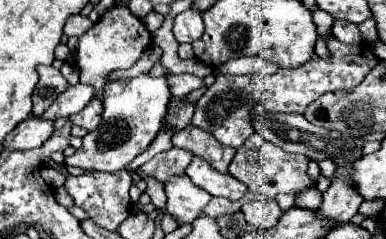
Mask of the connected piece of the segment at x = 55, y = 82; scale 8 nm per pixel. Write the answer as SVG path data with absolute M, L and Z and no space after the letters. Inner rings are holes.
M38 66L36 72L40 80L32 92L32 114L40 116L68 88L68 82L60 74L60 70L52 66Z

